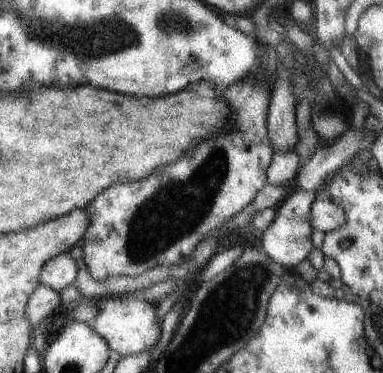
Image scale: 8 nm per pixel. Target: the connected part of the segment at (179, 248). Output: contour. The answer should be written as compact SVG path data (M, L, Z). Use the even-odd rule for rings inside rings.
M246 78L221 89L233 117L233 127L228 132L193 146L180 161L164 166L150 177L137 182L114 184L97 195L85 209L91 224L80 243L84 263L94 279L104 281L114 275L136 277L156 265L174 265L184 255L190 255L196 243L207 237L210 231L250 205L256 193L266 185L266 170L273 154L267 132L271 91L272 85L266 78Z

